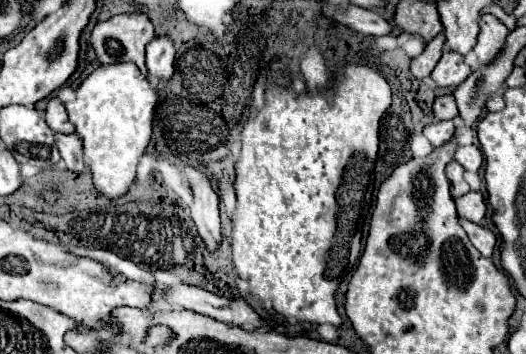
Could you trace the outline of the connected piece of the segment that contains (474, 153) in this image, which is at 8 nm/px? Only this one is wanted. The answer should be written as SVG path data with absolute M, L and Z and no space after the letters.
M476 145L458 147L454 159L456 159L458 163L462 163L462 167L464 167L466 171L472 171L472 173L478 173L480 167L482 167L482 163L484 163L482 151L480 151Z

